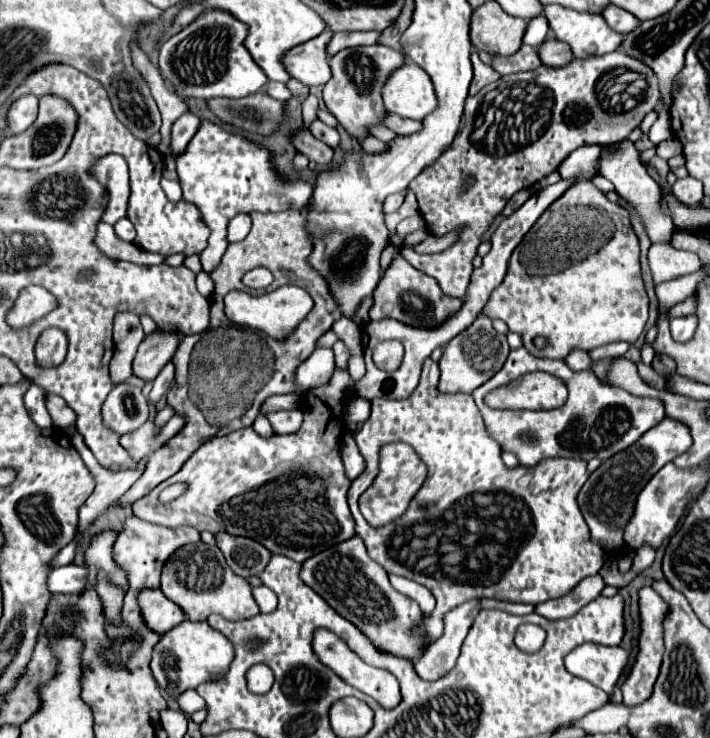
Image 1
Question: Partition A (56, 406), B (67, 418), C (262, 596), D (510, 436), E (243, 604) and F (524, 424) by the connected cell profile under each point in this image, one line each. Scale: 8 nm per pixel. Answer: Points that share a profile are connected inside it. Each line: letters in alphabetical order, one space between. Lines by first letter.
A B
C
D F
E

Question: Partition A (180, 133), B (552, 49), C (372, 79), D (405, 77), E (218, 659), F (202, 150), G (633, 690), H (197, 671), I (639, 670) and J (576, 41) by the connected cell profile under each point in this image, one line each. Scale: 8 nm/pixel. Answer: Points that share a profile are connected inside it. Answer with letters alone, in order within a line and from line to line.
A
B
C
D
E H
F
G I
J

